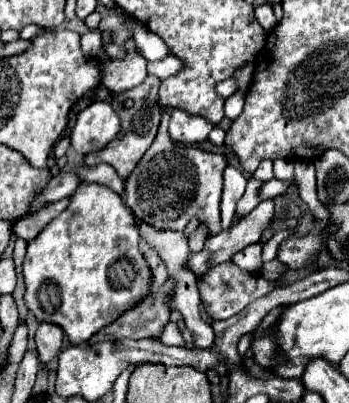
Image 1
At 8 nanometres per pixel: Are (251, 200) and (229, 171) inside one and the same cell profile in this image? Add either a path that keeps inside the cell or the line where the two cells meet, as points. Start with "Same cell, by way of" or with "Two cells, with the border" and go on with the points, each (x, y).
Two cells, with the border (235, 214), (236, 204), (244, 195), (247, 186), (248, 176)

